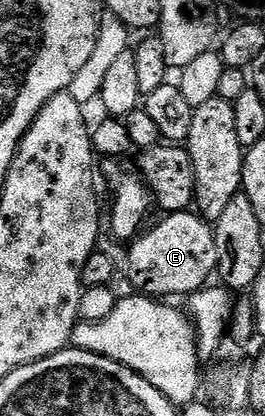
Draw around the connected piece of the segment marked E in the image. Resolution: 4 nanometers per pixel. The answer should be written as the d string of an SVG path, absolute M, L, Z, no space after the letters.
M195 212L163 216L152 230L144 229L126 250L132 291L156 300L170 299L170 294L197 293L212 281L219 264L214 229Z

